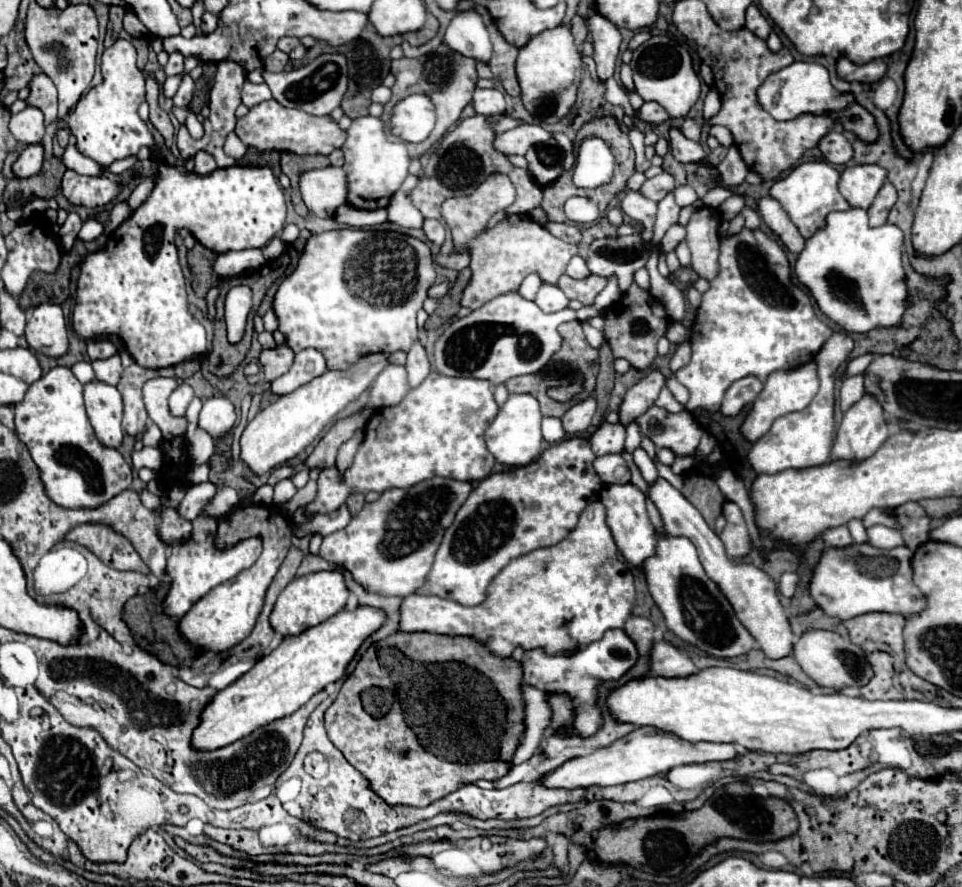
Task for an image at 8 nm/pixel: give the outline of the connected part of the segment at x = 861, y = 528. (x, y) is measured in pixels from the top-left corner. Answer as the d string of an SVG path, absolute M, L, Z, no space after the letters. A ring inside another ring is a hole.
M852 520L852 522L848 522L848 528L850 528L850 534L852 534L852 538L854 538L856 544L864 544L864 542L868 542L866 526L862 524L862 520Z

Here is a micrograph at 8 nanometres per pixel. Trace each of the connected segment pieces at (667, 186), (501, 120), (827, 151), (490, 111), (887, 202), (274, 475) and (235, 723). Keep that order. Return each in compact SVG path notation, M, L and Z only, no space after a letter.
M664 172L660 176L654 176L654 178L646 180L640 188L640 194L654 200L654 202L660 202L672 190L674 190L674 178L668 172Z
M498 116L498 118L494 118L496 120L496 134L502 134L502 132L506 132L506 130L512 130L512 128L516 128L516 126L520 126L520 124L524 124L524 120L516 120L516 118L510 118L510 116Z
M836 130L830 132L830 134L826 134L826 136L820 140L818 148L822 150L824 158L826 158L830 164L836 164L836 166L848 164L848 162L852 160L852 156L854 156L852 144L850 144L840 132L836 132Z
M476 88L474 90L472 106L474 106L476 114L486 114L486 116L504 114L504 110L506 110L504 94L500 90L496 90L496 88L492 88L492 90L488 90L488 88Z
M884 182L884 186L876 194L872 206L868 208L870 226L882 226L882 224L886 224L888 212L894 206L894 202L896 202L896 188L890 182Z
M278 466L278 468L274 468L274 470L270 472L270 476L268 476L268 484L274 486L276 482L280 482L280 480L284 480L284 478L290 478L292 474L294 474L294 470L292 470L290 466Z
M358 606L352 612L340 610L340 614L328 618L320 626L308 628L298 636L288 636L276 650L258 660L244 676L234 684L214 694L200 714L200 724L192 732L192 748L210 752L224 748L254 730L294 714L326 684L344 676L348 662L354 658L360 644L382 626L384 614L368 606Z

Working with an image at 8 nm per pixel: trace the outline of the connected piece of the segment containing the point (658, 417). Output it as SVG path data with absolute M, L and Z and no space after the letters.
M652 406L650 412L642 414L636 422L640 432L648 436L656 448L670 448L678 456L694 454L702 436L700 424L686 410L680 414L668 414L664 408Z

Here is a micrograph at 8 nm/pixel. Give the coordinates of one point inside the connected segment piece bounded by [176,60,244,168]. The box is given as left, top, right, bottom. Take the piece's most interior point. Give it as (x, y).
(225, 95)

